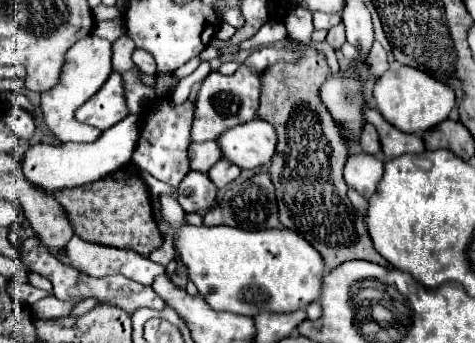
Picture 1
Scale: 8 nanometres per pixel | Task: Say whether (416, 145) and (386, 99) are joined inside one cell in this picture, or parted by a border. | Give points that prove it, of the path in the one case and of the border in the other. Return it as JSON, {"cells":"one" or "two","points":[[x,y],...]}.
{"cells":"two","points":[[371,104],[373,108],[376,108],[382,114],[382,117],[388,123],[397,127],[400,131],[422,135]]}

